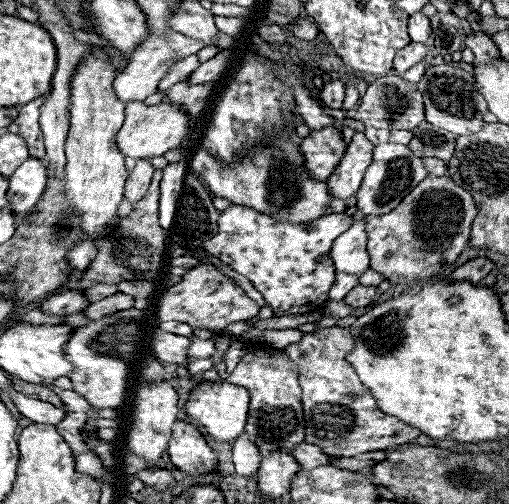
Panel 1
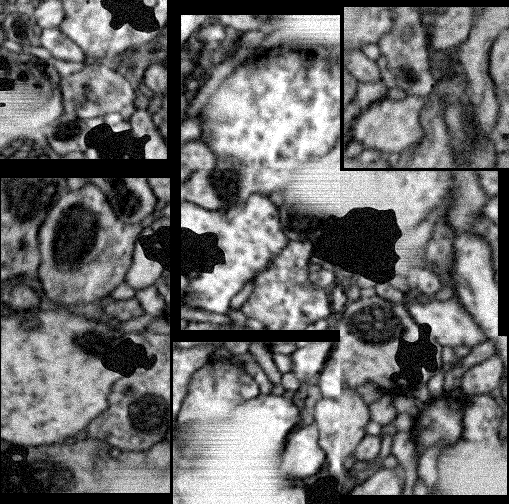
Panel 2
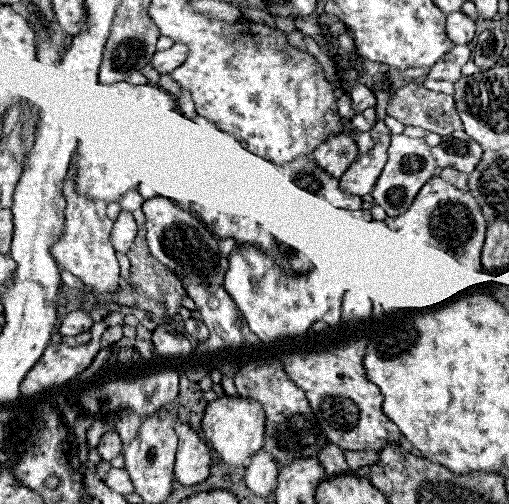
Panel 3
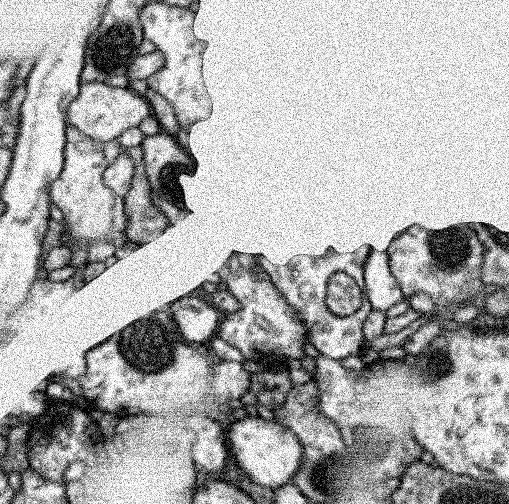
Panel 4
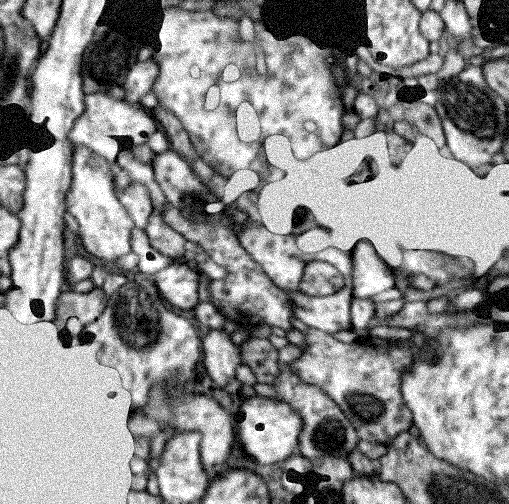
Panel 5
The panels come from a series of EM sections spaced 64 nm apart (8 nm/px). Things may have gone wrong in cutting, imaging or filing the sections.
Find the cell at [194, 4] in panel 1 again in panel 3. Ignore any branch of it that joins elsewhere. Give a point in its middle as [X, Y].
[247, 83]

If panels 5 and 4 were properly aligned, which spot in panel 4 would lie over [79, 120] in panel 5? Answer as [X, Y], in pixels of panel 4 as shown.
[76, 105]

